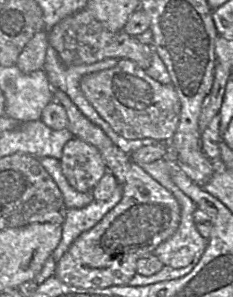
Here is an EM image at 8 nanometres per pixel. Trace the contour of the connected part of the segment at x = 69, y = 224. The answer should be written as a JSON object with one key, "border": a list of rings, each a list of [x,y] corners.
{"border":[[[117,185],[114,194],[106,201],[93,201],[83,208],[68,208],[62,225],[62,238],[51,257],[57,262],[83,232],[95,226],[122,198]]]}

